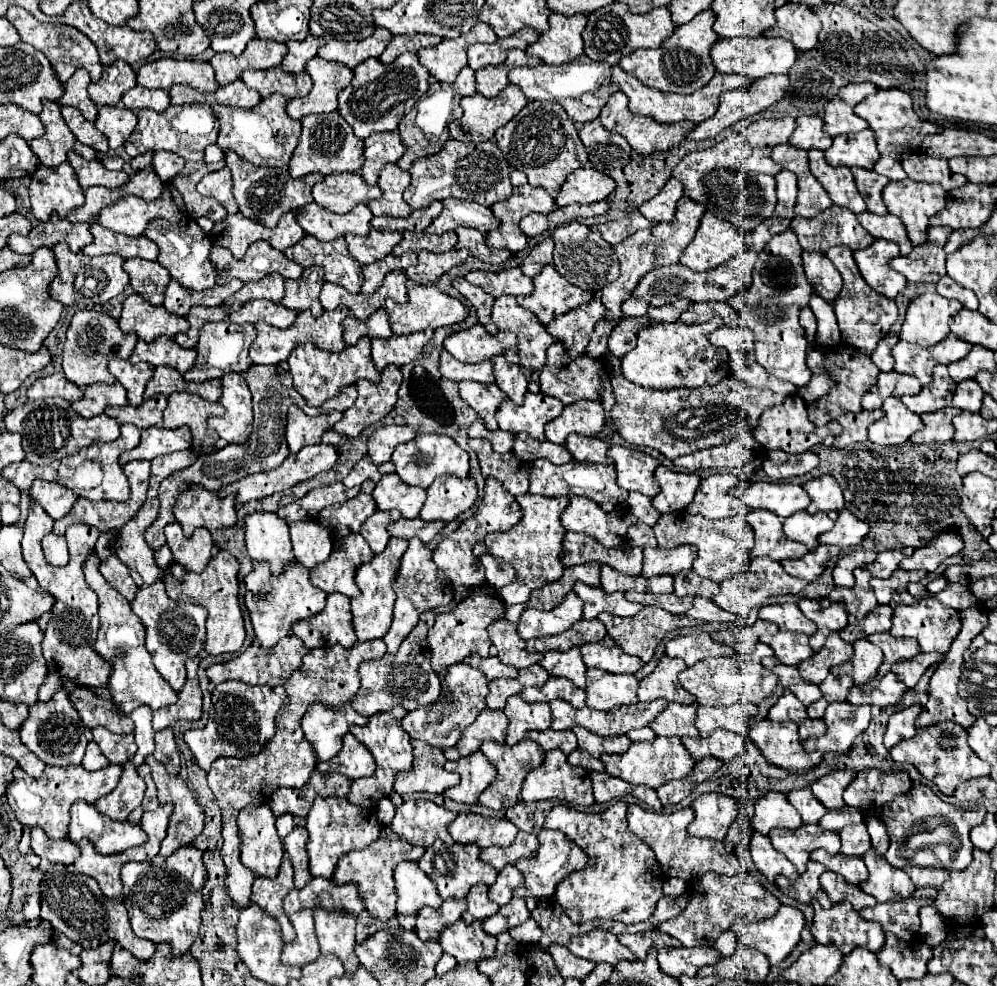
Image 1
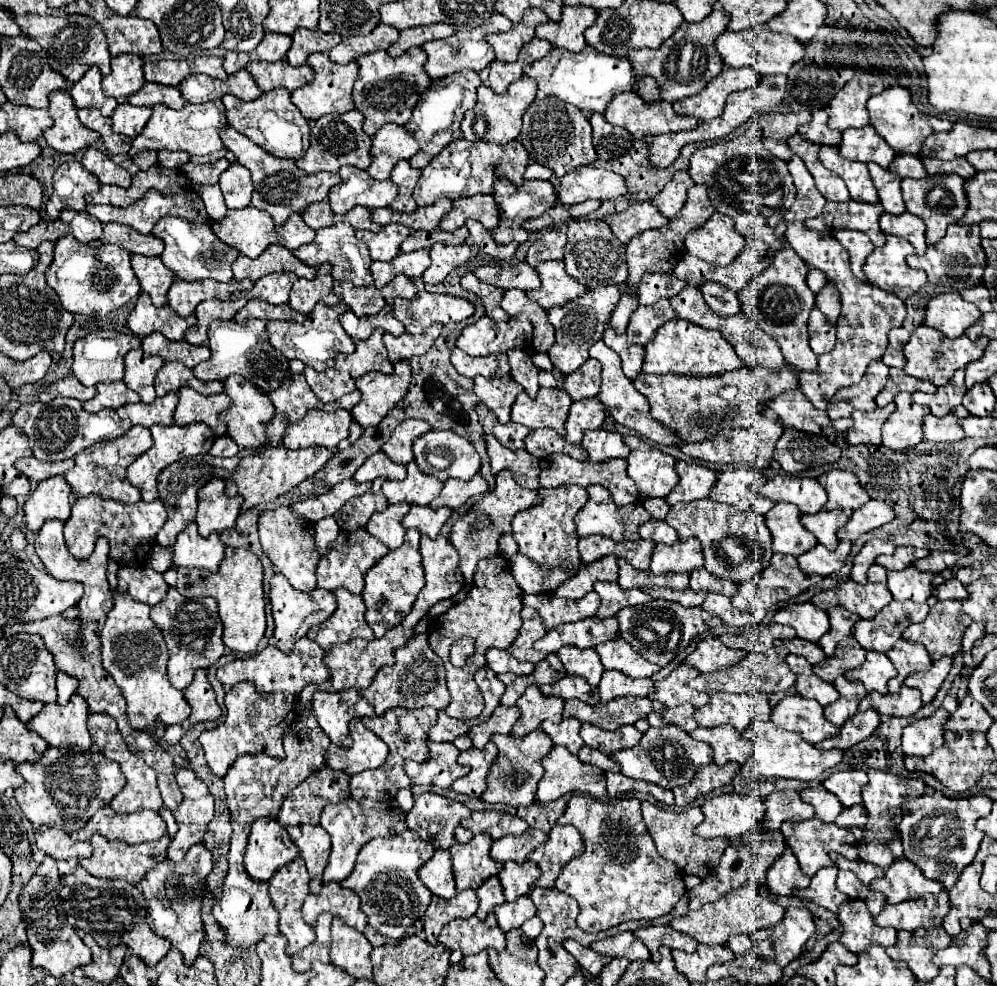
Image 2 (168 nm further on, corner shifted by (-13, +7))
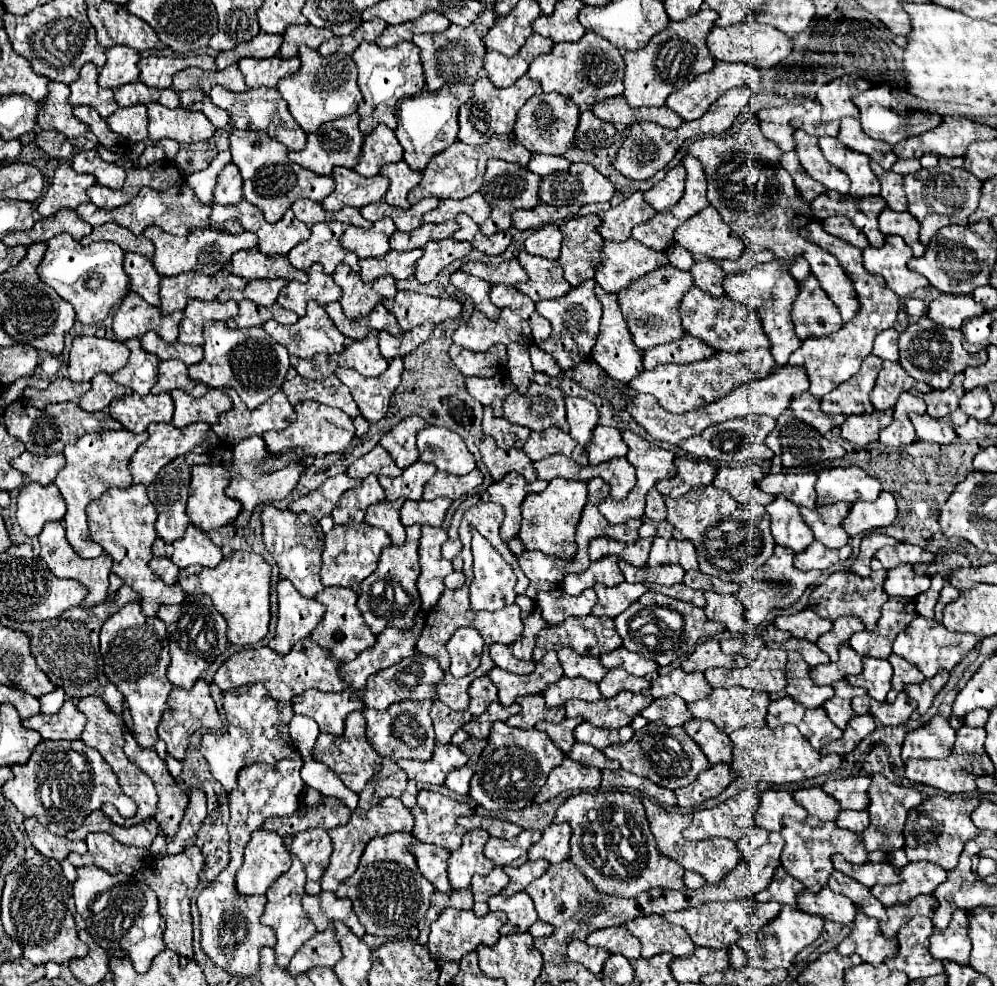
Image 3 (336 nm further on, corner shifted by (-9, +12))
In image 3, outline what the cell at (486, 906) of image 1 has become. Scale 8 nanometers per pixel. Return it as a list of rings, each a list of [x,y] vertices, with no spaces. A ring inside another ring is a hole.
[[[495,866],[491,870],[491,874],[487,876],[473,876],[471,880],[471,890],[475,894],[475,906],[473,906],[473,912],[477,916],[485,916],[489,912],[487,908],[487,900],[495,894],[501,892],[501,888],[509,882],[509,876],[505,874],[503,868]]]

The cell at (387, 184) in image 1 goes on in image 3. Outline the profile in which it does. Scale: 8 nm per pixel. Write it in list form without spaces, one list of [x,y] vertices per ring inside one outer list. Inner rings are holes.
[[[405,160],[395,162],[395,164],[385,164],[379,170],[381,176],[389,178],[389,190],[385,194],[385,202],[389,206],[397,206],[397,208],[409,208],[411,204],[407,202],[407,192],[417,186],[421,182],[421,172],[415,172],[407,166]]]

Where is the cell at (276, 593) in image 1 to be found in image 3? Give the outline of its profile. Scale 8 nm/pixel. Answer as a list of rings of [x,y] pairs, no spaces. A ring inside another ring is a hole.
[[[281,580],[277,586],[279,594],[279,622],[275,634],[273,650],[277,654],[287,654],[293,644],[307,638],[325,614],[323,604],[317,600],[303,598],[289,580]]]

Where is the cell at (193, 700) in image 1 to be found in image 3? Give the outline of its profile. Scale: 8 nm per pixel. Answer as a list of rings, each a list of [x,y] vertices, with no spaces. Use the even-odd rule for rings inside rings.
[[[197,680],[193,688],[189,690],[179,690],[175,688],[171,692],[171,696],[167,698],[167,712],[163,714],[163,720],[159,724],[159,738],[167,744],[167,752],[177,758],[177,760],[185,760],[185,750],[189,748],[189,740],[193,736],[193,732],[207,728],[207,730],[219,730],[221,718],[219,712],[215,708],[215,702],[209,694],[209,686],[205,680]]]

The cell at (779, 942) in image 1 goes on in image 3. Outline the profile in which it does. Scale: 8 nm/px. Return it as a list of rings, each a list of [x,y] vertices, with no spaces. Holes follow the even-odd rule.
[[[783,906],[779,916],[769,922],[765,928],[761,928],[761,938],[763,938],[763,946],[765,946],[765,958],[749,958],[749,964],[753,964],[755,968],[763,968],[763,970],[775,970],[775,968],[789,968],[795,954],[799,954],[805,946],[813,944],[823,932],[823,918],[819,916],[811,916],[795,906]]]

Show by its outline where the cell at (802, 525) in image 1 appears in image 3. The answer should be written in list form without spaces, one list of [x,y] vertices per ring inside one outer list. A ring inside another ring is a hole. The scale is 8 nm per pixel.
[[[833,504],[821,508],[801,508],[803,520],[813,530],[815,538],[827,548],[843,548],[849,542],[847,532],[843,532],[841,520],[849,514],[849,504]]]

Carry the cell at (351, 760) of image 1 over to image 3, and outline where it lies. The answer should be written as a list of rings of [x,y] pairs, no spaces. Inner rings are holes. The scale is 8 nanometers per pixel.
[[[351,712],[345,722],[345,734],[343,736],[331,736],[331,734],[321,734],[315,742],[315,748],[311,752],[313,760],[327,764],[347,788],[353,792],[361,792],[369,778],[379,772],[381,768],[381,756],[373,750],[373,746],[365,738],[365,716],[363,712]]]

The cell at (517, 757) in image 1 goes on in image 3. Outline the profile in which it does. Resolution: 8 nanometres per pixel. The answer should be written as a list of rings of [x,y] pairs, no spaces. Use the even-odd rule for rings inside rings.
[[[495,722],[489,734],[489,744],[477,760],[471,778],[469,796],[485,810],[519,810],[533,802],[535,794],[547,782],[549,772],[563,762],[565,754],[551,742],[551,738],[537,730],[511,728],[505,722]]]

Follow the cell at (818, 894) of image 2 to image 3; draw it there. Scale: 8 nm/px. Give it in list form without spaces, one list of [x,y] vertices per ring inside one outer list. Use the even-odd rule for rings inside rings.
[[[823,886],[823,892],[819,892],[819,894],[809,894],[807,890],[801,892],[797,906],[799,906],[799,910],[803,910],[807,914],[815,914],[825,920],[839,922],[839,924],[853,924],[855,914],[857,914],[855,904],[851,904],[851,900],[847,900],[847,896],[833,894],[827,886]]]

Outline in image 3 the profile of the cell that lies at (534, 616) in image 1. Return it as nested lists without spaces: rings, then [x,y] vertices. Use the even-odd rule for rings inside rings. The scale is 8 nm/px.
[[[591,588],[581,592],[579,596],[569,596],[563,590],[539,592],[539,596],[537,596],[537,604],[543,610],[543,618],[551,626],[561,624],[569,616],[587,616],[587,614],[591,614],[591,608],[595,606],[595,602],[597,602],[597,596]]]

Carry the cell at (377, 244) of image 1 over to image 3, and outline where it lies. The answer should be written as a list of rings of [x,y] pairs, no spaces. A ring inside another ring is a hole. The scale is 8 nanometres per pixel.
[[[383,218],[383,220],[377,220],[369,230],[349,226],[341,236],[341,244],[347,250],[355,252],[359,258],[377,258],[377,256],[385,256],[391,250],[389,236],[393,232],[395,232],[393,220]]]

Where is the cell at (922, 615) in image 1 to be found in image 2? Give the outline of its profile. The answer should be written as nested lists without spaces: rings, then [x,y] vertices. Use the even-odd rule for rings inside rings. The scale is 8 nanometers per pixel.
[[[959,599],[937,601],[923,623],[913,623],[903,631],[903,639],[923,643],[933,661],[943,655],[953,657],[961,651],[965,627],[971,625],[971,619],[963,613],[961,605]]]

